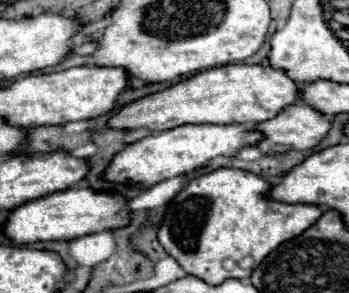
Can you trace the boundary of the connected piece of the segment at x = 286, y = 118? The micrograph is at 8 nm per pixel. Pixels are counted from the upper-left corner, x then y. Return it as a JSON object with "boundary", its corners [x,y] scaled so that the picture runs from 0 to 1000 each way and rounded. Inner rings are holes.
{"boundary":[[[831,355],[808,369],[779,410],[734,423],[751,478],[734,505],[751,519],[819,519],[819,512],[883,512],[900,505],[940,451],[946,410],[877,355]]]}

